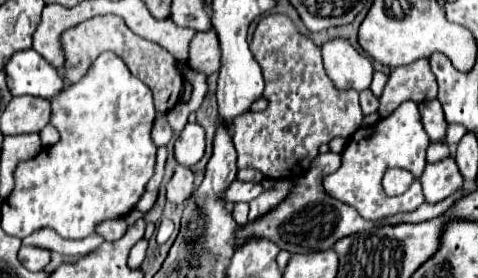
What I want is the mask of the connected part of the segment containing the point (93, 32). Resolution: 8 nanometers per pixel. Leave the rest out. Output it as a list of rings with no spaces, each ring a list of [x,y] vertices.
[[[95,16],[91,20],[81,22],[75,28],[69,28],[63,34],[63,44],[65,44],[65,70],[63,70],[63,78],[67,84],[75,84],[79,82],[91,62],[101,54],[101,52],[115,52],[125,64],[127,68],[145,84],[149,86],[149,90],[153,92],[153,100],[155,100],[155,110],[157,112],[169,112],[175,104],[179,104],[179,94],[181,94],[181,86],[183,86],[183,76],[177,70],[177,62],[175,58],[163,50],[159,44],[143,40],[141,36],[133,34],[127,24],[123,22],[121,16]]]

